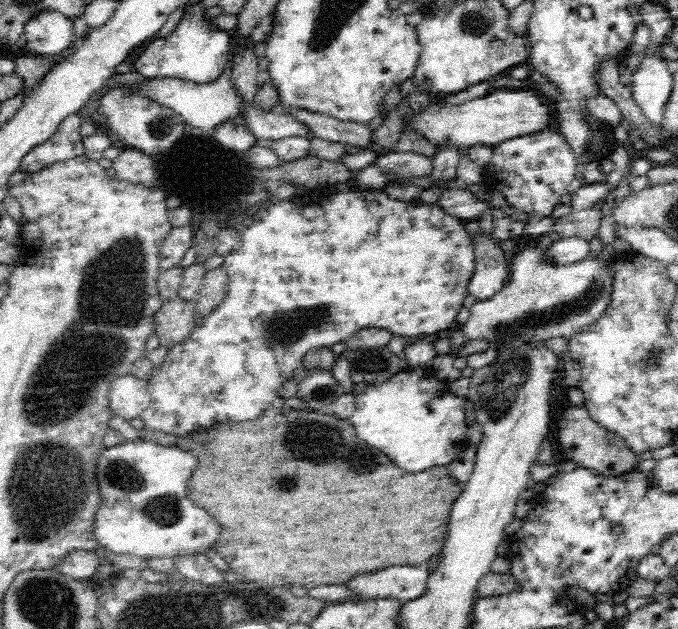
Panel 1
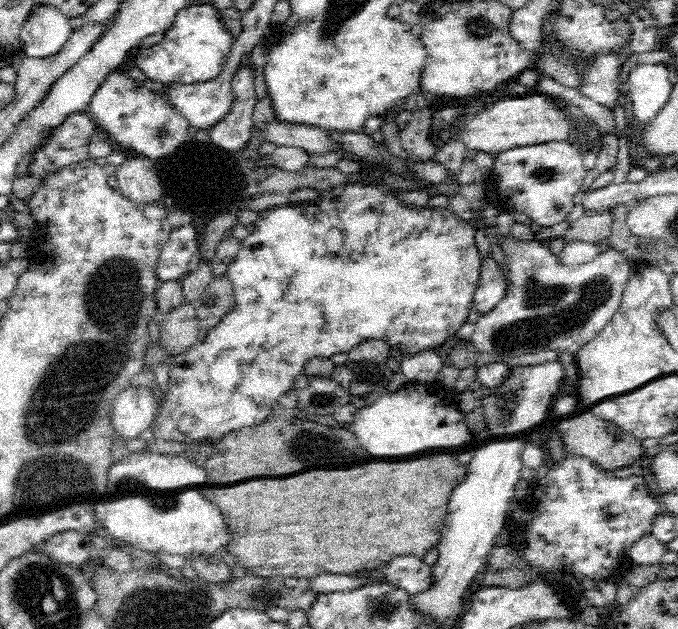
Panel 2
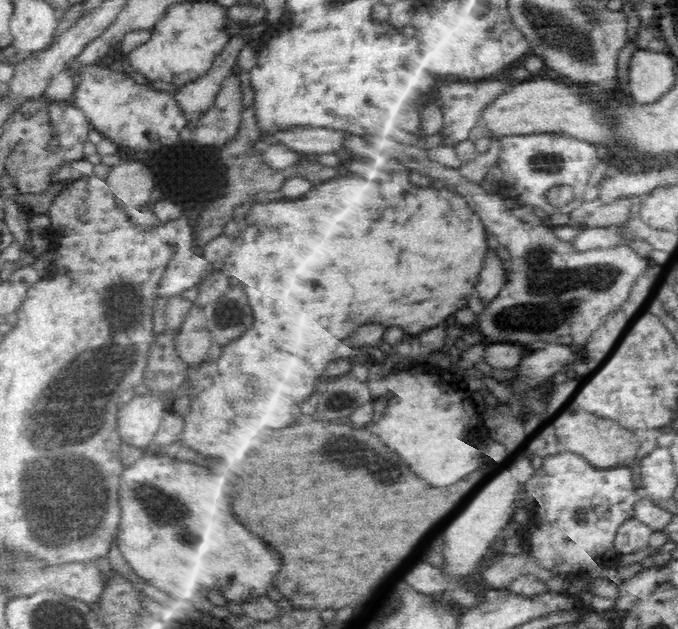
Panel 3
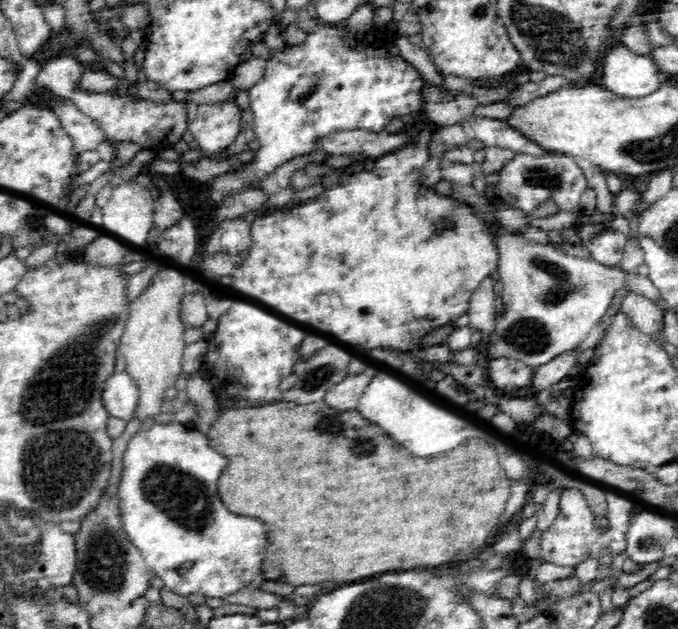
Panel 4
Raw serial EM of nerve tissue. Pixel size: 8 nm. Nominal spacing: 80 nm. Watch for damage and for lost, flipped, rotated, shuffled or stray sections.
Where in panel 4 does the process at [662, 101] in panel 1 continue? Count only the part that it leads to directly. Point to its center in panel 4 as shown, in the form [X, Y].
[632, 76]

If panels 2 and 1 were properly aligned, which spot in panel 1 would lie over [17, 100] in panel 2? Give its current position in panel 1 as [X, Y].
[16, 95]

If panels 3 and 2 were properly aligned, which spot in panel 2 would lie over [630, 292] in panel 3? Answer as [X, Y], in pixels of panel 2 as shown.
[624, 301]

